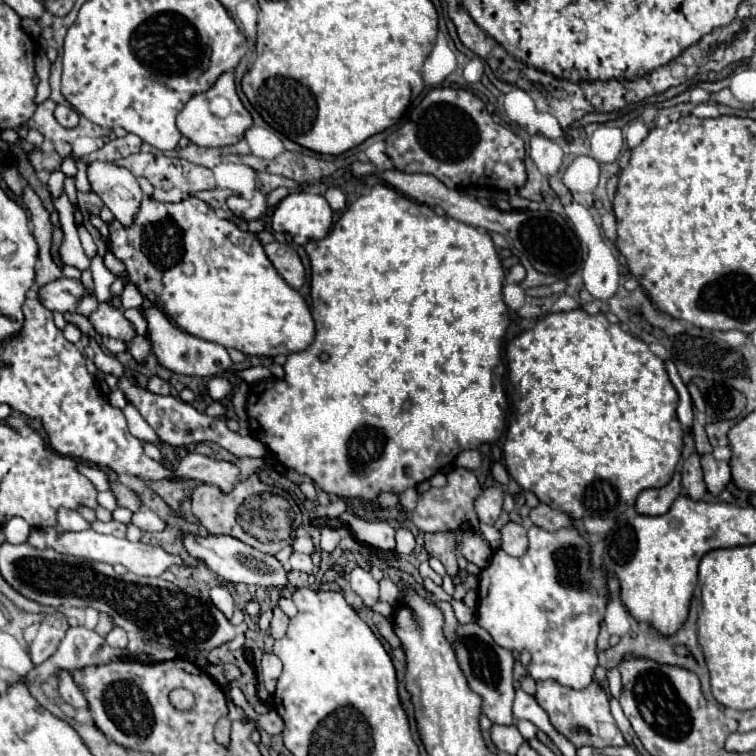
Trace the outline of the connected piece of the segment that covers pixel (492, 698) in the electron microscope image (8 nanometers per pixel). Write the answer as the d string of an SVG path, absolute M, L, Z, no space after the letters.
M459 623L453 639L453 651L457 657L457 663L467 677L467 685L471 691L475 691L483 699L483 713L493 721L501 725L511 725L511 705L515 697L513 689L513 655L511 651L499 647L491 635L479 627L477 623Z

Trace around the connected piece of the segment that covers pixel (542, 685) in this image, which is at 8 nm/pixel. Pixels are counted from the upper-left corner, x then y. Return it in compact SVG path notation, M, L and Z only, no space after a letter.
M537 681L537 693L535 693L537 703L547 711L551 723L555 725L555 729L565 735L575 747L581 745L591 745L591 747L607 747L607 745L627 745L625 737L621 735L621 731L615 725L615 719L609 711L609 699L605 695L605 691L601 689L599 683L591 683L589 687L575 691L571 687L559 685L557 681Z

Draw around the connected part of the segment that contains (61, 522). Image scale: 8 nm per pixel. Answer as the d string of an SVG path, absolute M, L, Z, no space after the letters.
M57 509L57 525L63 529L63 531L79 531L79 529L87 529L89 523L77 513L77 511L71 511L71 509Z

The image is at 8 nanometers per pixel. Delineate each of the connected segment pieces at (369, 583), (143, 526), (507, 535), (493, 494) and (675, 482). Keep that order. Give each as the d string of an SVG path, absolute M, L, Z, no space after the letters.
M361 567L351 571L351 589L363 599L367 607L373 607L379 601L379 583Z
M141 507L139 513L133 513L133 519L131 519L133 525L137 525L141 531L161 531L165 525L163 521L149 509Z
M509 521L501 529L501 549L513 557L521 557L527 551L527 531L523 525Z
M493 485L493 487L487 487L477 499L475 499L475 511L477 511L477 517L481 523L487 523L487 525L493 525L501 511L503 511L503 489Z
M675 473L675 477L671 479L671 483L667 483L661 489L645 489L637 495L635 501L635 509L639 515L665 515L671 507L671 503L679 497L681 493L681 483L679 483L679 473Z

